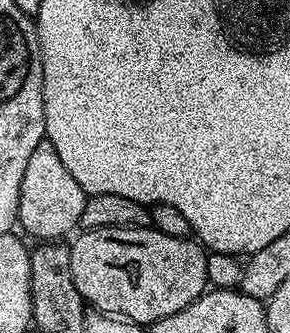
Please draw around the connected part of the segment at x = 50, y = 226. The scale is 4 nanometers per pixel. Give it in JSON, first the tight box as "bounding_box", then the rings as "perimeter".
{"bounding_box":[17,138,87,242],"perimeter":[[[43,138],[40,146],[36,146],[36,150],[32,150],[32,155],[28,157],[24,182],[20,182],[17,227],[23,228],[21,231],[34,242],[61,241],[81,225],[87,195],[80,182],[76,182],[72,174],[68,174],[64,162],[60,162],[60,154],[56,154],[56,146],[52,146],[50,140]]]}

